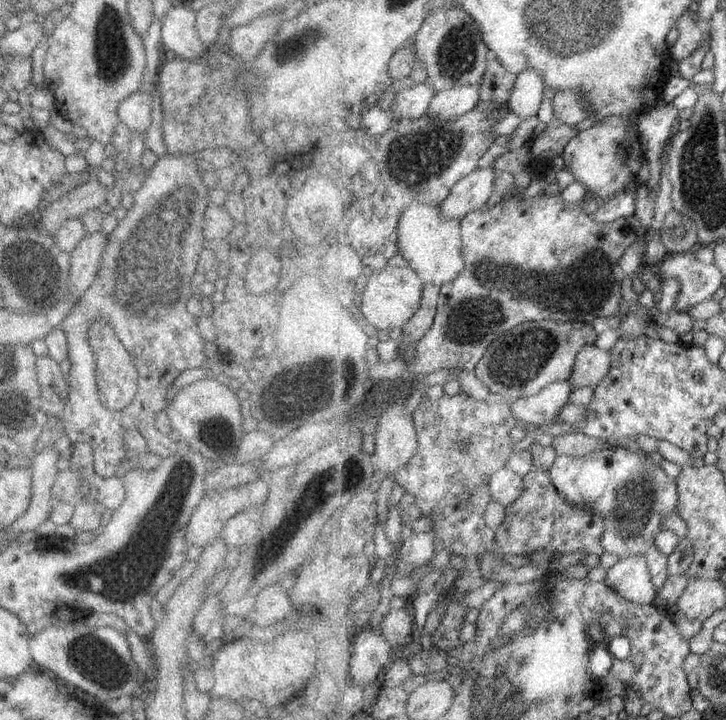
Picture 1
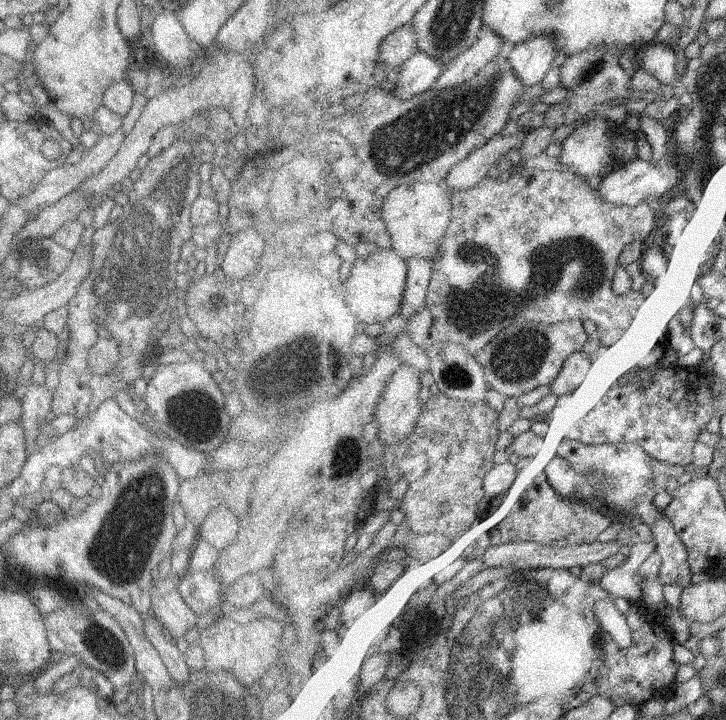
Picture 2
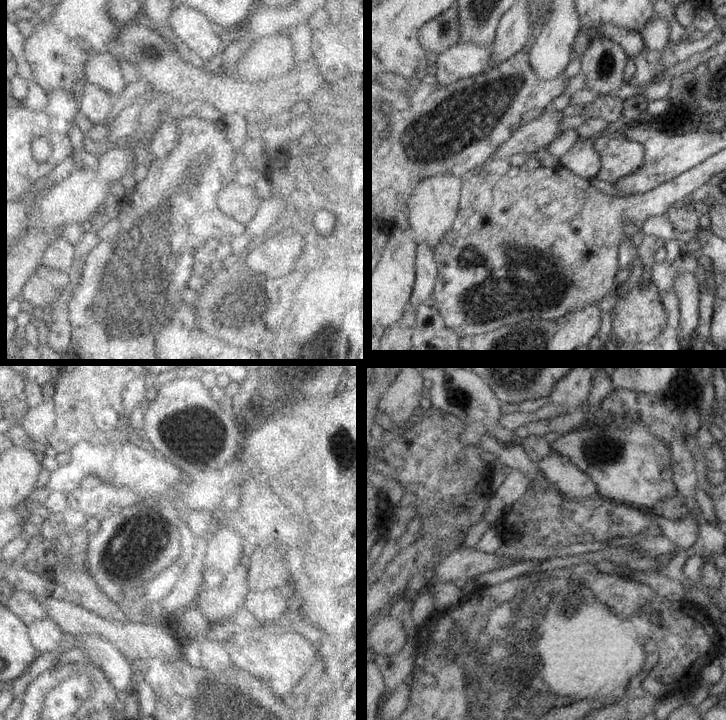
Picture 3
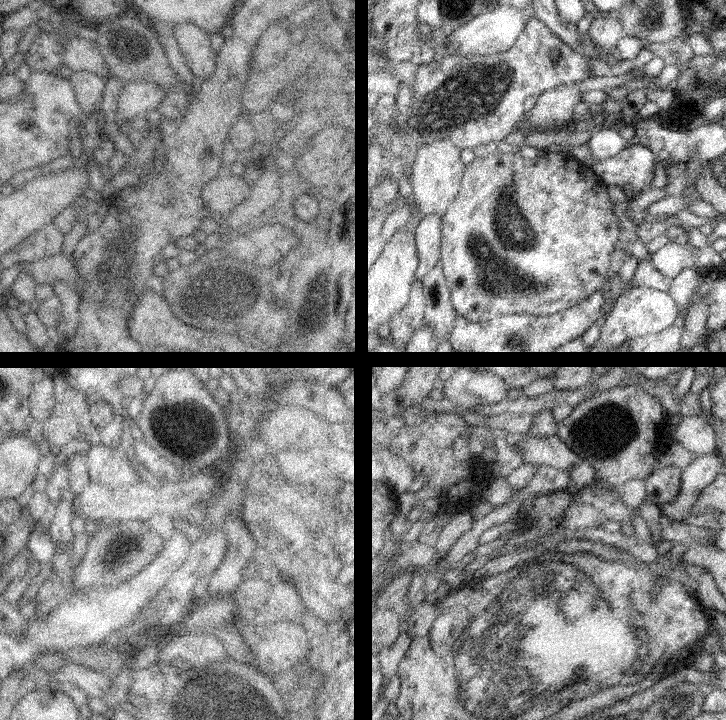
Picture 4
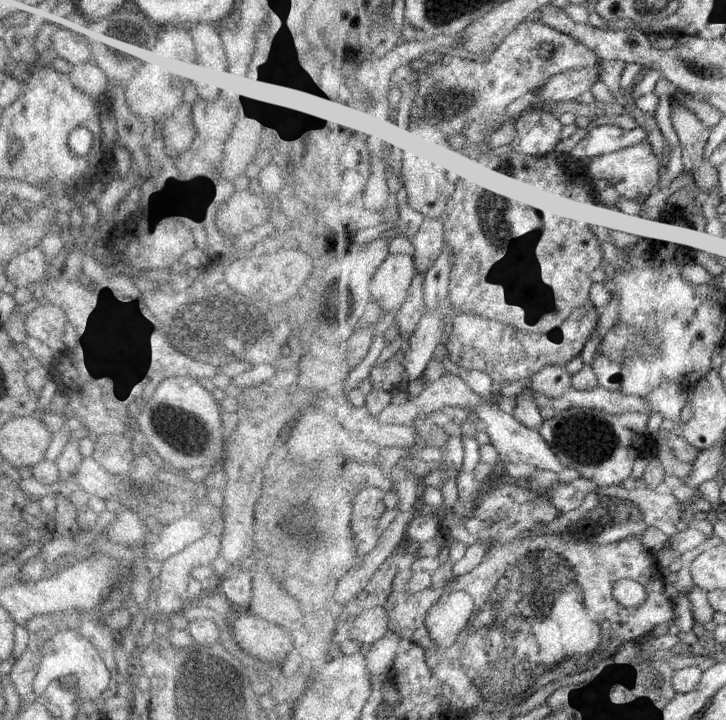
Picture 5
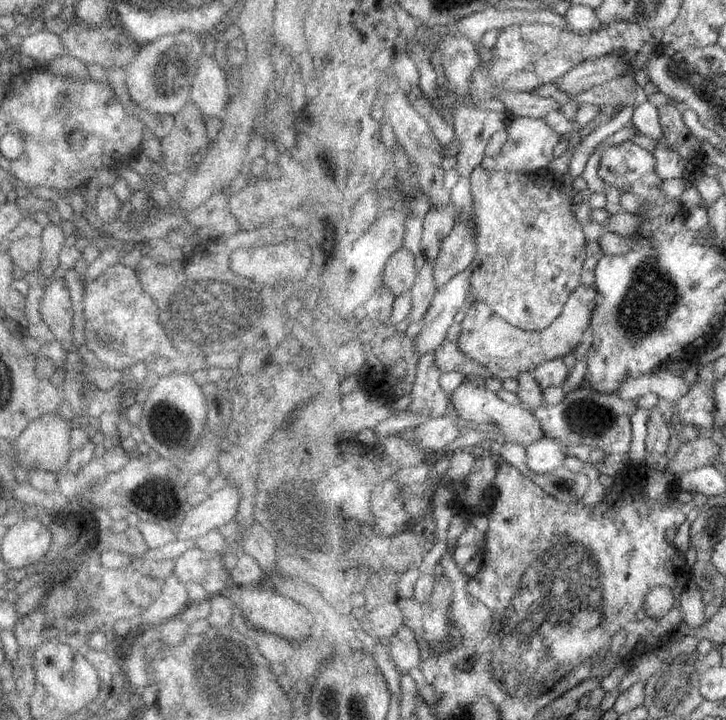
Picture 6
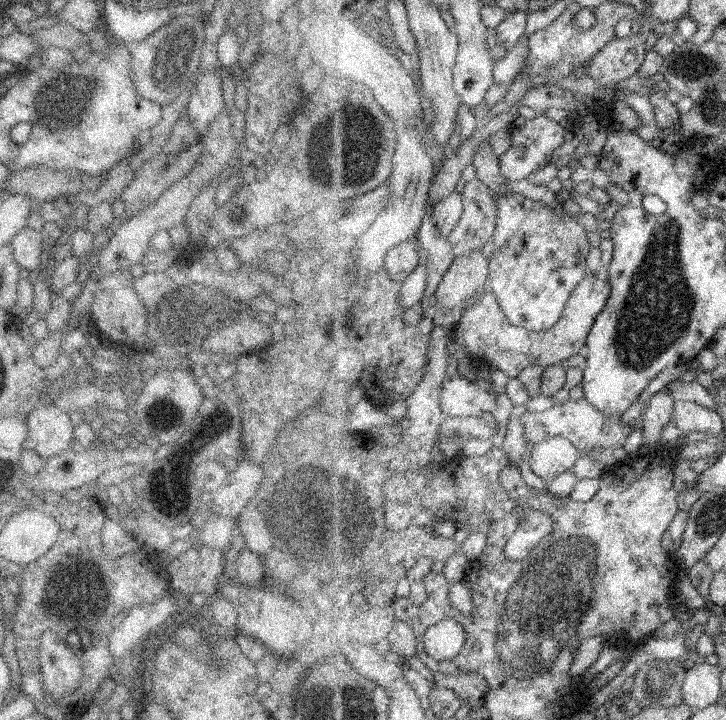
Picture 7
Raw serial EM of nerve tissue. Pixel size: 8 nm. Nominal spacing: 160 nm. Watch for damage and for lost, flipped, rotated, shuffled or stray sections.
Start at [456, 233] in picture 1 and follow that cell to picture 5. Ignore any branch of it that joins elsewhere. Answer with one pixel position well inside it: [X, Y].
[425, 169]

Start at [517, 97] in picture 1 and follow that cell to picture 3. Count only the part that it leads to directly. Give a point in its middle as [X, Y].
[551, 55]

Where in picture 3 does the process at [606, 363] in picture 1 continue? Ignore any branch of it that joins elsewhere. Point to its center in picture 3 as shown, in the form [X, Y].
[573, 393]

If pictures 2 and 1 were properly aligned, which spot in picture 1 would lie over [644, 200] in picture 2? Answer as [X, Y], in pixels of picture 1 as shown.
[644, 203]

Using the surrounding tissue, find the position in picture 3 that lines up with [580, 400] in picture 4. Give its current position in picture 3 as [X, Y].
[575, 411]

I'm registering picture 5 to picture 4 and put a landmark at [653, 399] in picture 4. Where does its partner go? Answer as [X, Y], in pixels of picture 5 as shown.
[638, 420]

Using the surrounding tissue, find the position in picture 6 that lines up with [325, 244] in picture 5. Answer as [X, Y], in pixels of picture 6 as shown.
[329, 238]

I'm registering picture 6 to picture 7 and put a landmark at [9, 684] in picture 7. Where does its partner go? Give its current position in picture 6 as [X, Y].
[5, 693]

